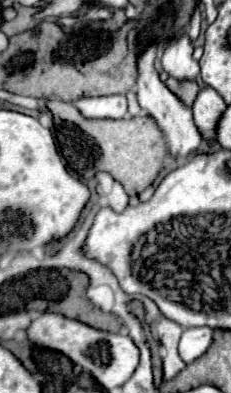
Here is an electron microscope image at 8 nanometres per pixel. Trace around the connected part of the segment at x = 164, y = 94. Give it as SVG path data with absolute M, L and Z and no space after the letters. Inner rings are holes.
M153 41L149 43L149 47L145 47L139 57L137 57L137 69L139 69L139 77L137 77L137 99L139 99L139 105L143 111L147 111L147 115L151 115L157 125L161 127L161 131L165 133L165 139L167 139L167 147L169 147L169 153L179 161L187 161L191 155L197 153L199 145L201 145L201 135L195 127L195 121L193 121L193 113L191 113L191 107L187 107L173 91L169 91L169 87L159 79L159 71L155 69L155 59L157 59L157 53L159 53L159 43Z

